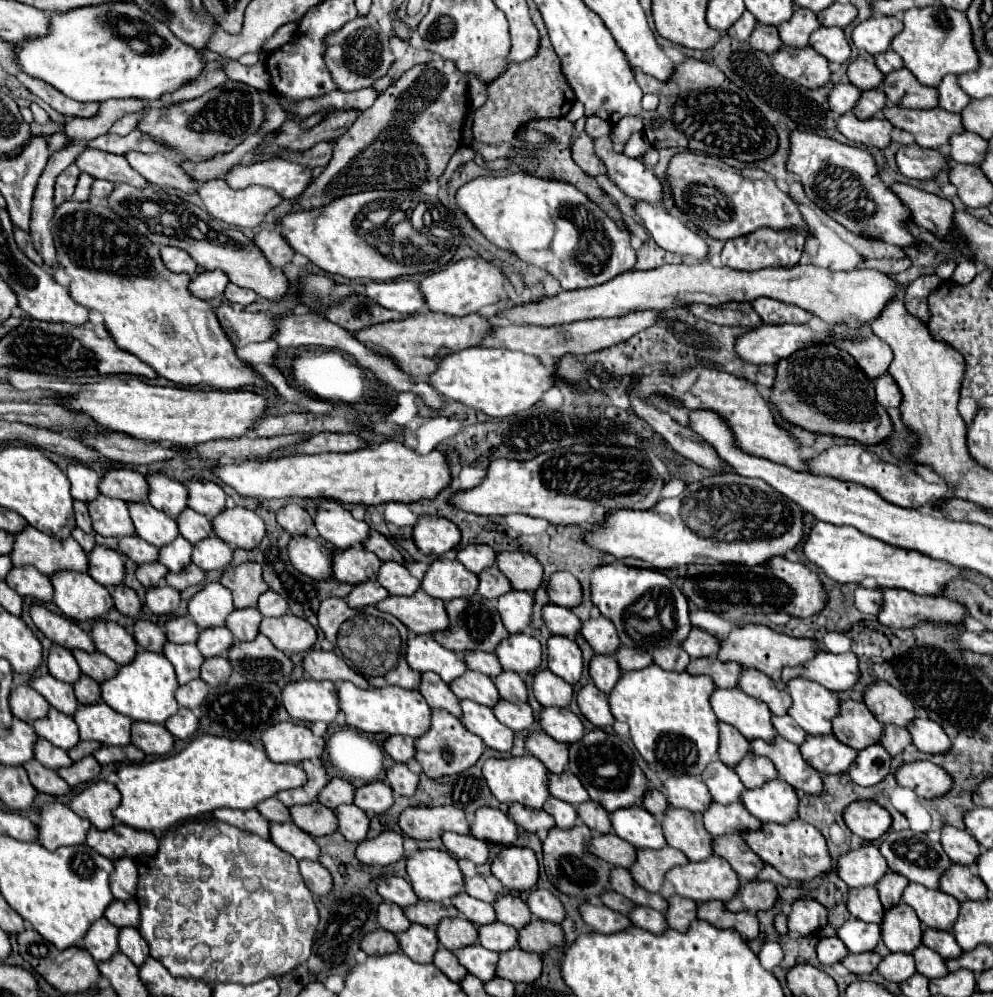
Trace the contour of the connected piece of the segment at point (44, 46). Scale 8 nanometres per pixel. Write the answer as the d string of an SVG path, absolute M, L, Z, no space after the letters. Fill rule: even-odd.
M100 4L98 8L78 8L74 12L66 12L66 14L58 14L52 12L50 14L50 36L44 36L42 40L26 40L24 44L16 46L18 50L18 64L24 68L26 74L40 78L48 84L52 84L54 88L58 88L62 94L66 94L72 100L78 102L104 102L110 98L144 98L144 100L160 100L164 94L176 92L180 86L184 86L186 82L196 80L202 74L204 68L204 58L198 54L198 50L194 50L192 46L184 44L182 40L178 40L170 28L166 24L158 24L158 20L154 20L148 12L142 12L142 8L134 8L134 4Z

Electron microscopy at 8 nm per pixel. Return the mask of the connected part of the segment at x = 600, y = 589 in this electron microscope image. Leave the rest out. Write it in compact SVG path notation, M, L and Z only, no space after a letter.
M622 562L602 564L590 574L592 604L610 618L624 646L650 650L654 646L682 644L692 624L688 620L688 600L680 588L658 570L632 568Z

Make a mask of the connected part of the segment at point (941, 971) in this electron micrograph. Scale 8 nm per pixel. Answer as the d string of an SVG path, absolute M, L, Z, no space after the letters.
M918 946L912 952L914 960L916 960L916 970L926 976L926 978L942 978L948 974L948 968L942 960L942 956L938 956L938 952L926 948L926 946Z

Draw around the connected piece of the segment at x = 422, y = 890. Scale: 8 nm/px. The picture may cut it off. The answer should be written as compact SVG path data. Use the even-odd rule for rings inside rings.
M418 850L406 860L408 880L420 900L448 902L464 890L458 862L446 850Z

